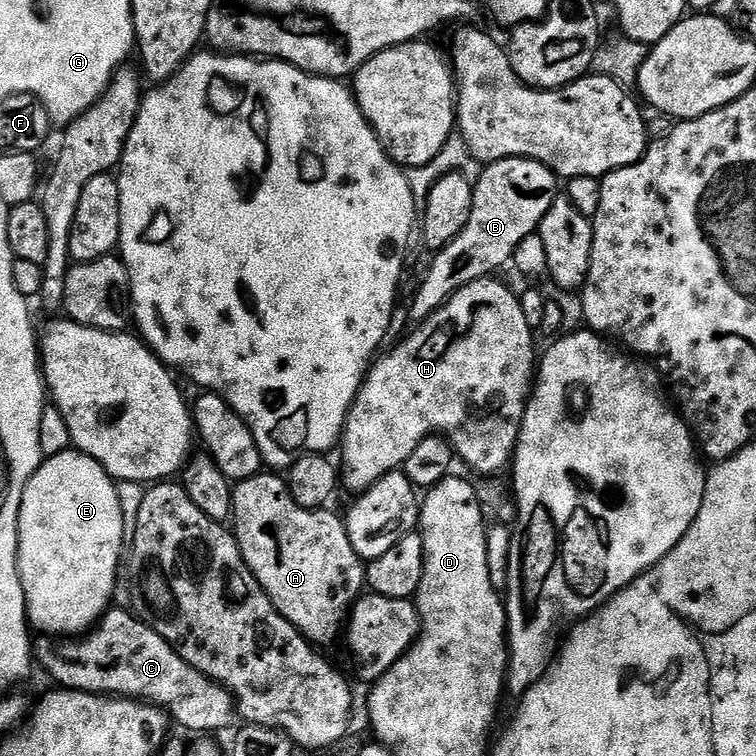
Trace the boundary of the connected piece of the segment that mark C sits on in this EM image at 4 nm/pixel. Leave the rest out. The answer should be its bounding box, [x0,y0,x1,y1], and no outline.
[38,607,234,734]

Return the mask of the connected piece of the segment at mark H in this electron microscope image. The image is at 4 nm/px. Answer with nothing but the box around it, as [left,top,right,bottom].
[338,278,538,494]

